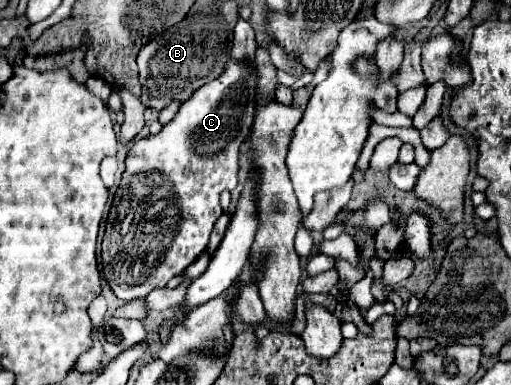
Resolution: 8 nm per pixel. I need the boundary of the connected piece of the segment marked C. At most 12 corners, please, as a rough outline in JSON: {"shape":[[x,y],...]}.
{"shape":[[231,59],[129,149],[101,243],[117,299],[207,249],[253,125]]}

